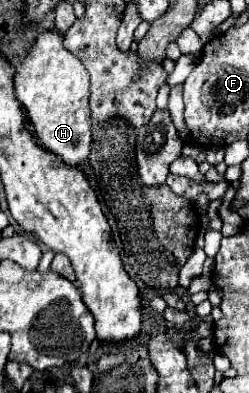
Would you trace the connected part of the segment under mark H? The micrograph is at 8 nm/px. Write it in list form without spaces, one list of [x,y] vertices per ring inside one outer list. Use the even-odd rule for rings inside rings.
[[[44,32],[38,36],[28,58],[16,72],[16,98],[24,106],[38,142],[56,154],[66,166],[80,166],[92,148],[92,124],[88,110],[88,72],[80,60],[62,46],[62,34]]]

